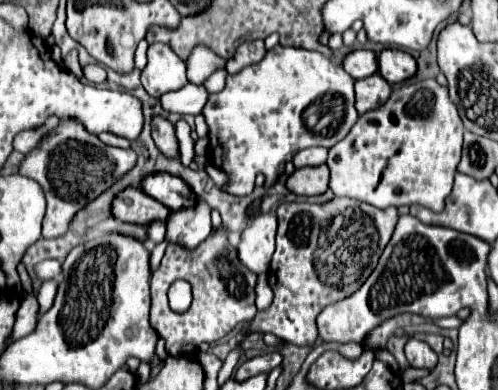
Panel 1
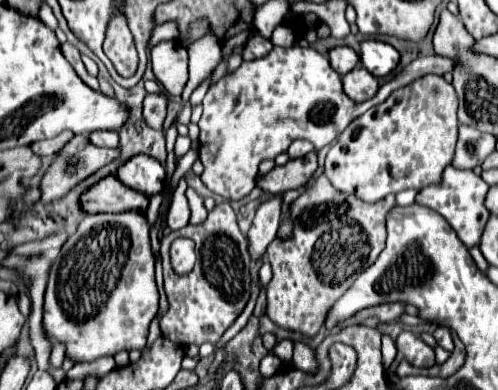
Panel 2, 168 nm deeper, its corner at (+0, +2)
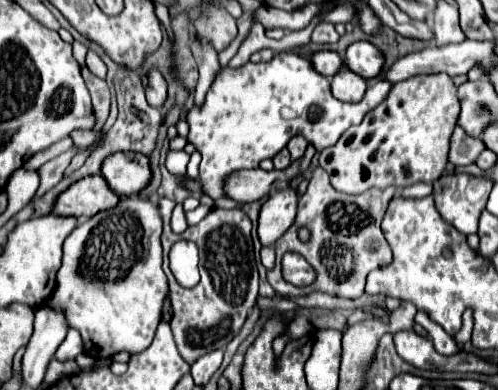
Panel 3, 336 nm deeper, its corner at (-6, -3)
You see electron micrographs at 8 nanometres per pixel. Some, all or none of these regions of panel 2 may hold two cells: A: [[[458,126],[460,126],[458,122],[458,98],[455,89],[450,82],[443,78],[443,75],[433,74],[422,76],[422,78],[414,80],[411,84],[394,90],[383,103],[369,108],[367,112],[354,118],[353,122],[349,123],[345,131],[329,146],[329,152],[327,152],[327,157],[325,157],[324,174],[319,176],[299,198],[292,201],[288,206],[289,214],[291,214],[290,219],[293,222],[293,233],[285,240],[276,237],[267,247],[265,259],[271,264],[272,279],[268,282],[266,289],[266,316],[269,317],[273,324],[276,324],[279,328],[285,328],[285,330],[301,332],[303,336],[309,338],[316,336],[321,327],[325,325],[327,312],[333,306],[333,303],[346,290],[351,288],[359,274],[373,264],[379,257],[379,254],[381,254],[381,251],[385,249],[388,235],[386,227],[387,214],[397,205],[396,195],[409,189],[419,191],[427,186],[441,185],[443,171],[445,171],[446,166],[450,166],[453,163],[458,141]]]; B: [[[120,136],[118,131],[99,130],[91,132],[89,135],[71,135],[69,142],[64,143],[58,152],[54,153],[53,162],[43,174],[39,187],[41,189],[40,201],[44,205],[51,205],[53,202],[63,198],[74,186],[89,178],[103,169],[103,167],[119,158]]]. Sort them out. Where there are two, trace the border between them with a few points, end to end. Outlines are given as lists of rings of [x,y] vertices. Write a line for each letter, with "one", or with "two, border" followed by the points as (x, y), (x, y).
A: two, border (324, 174), (341, 191), (350, 193), (365, 201), (374, 202), (389, 193), (395, 195)
B: two, border (87, 135), (88, 139), (96, 145), (112, 148), (119, 147)

